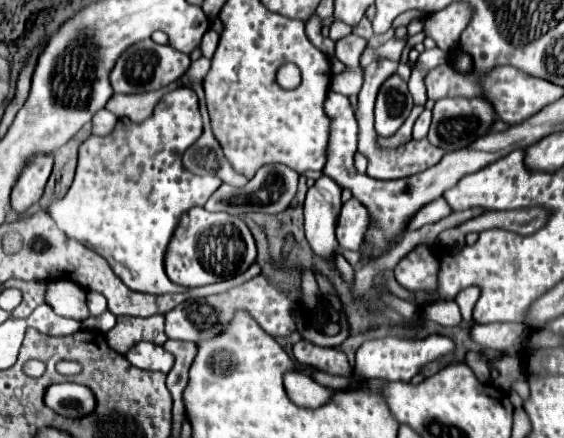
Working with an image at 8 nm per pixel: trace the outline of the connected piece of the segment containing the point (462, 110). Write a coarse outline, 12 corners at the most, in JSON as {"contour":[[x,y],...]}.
{"contour":[[482,97],[436,101],[428,141],[468,147],[498,117]]}

